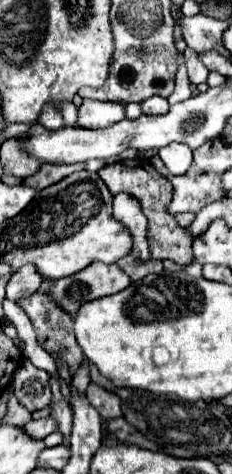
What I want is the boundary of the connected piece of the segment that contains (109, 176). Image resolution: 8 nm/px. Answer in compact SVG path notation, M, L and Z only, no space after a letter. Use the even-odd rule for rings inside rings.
M132 158L132 160L122 160L110 166L104 166L100 172L100 178L104 180L104 184L108 186L108 190L112 194L118 192L128 192L132 196L136 196L136 200L142 204L144 216L150 222L150 246L152 246L152 256L160 258L160 260L172 260L180 266L188 266L194 262L194 254L192 254L192 234L186 228L180 228L176 218L166 210L170 204L170 182L156 172L156 168L150 164L150 160L146 158Z

